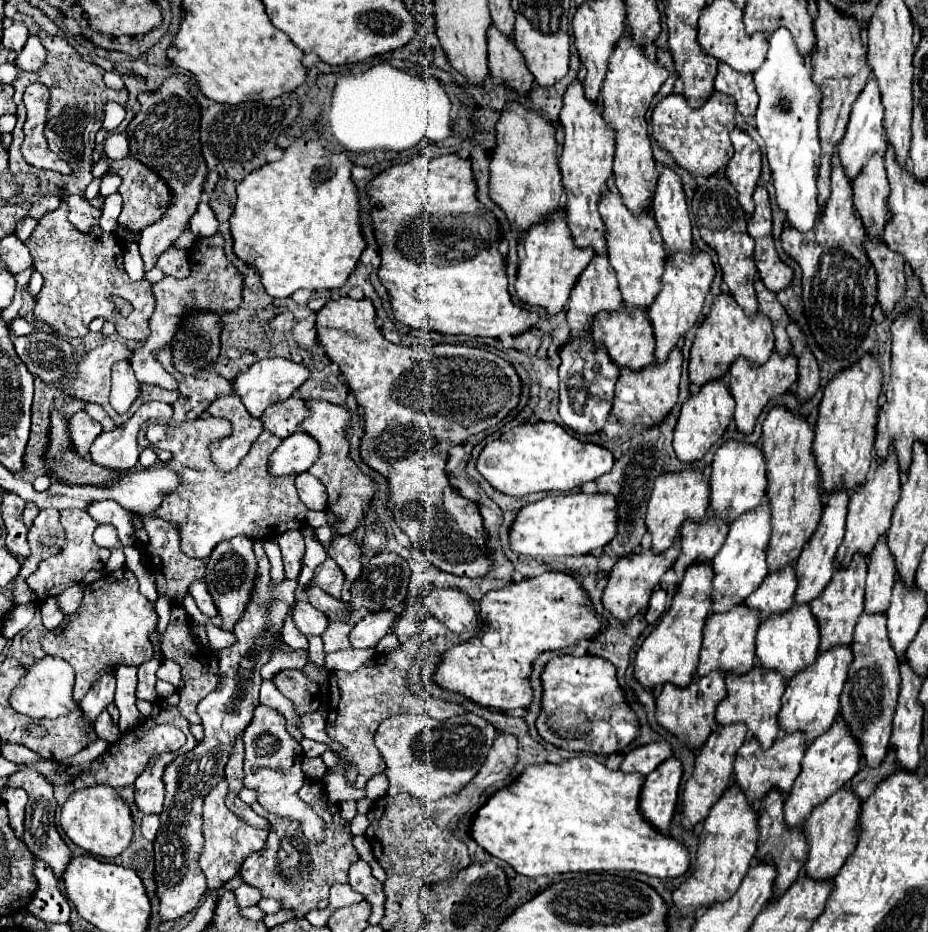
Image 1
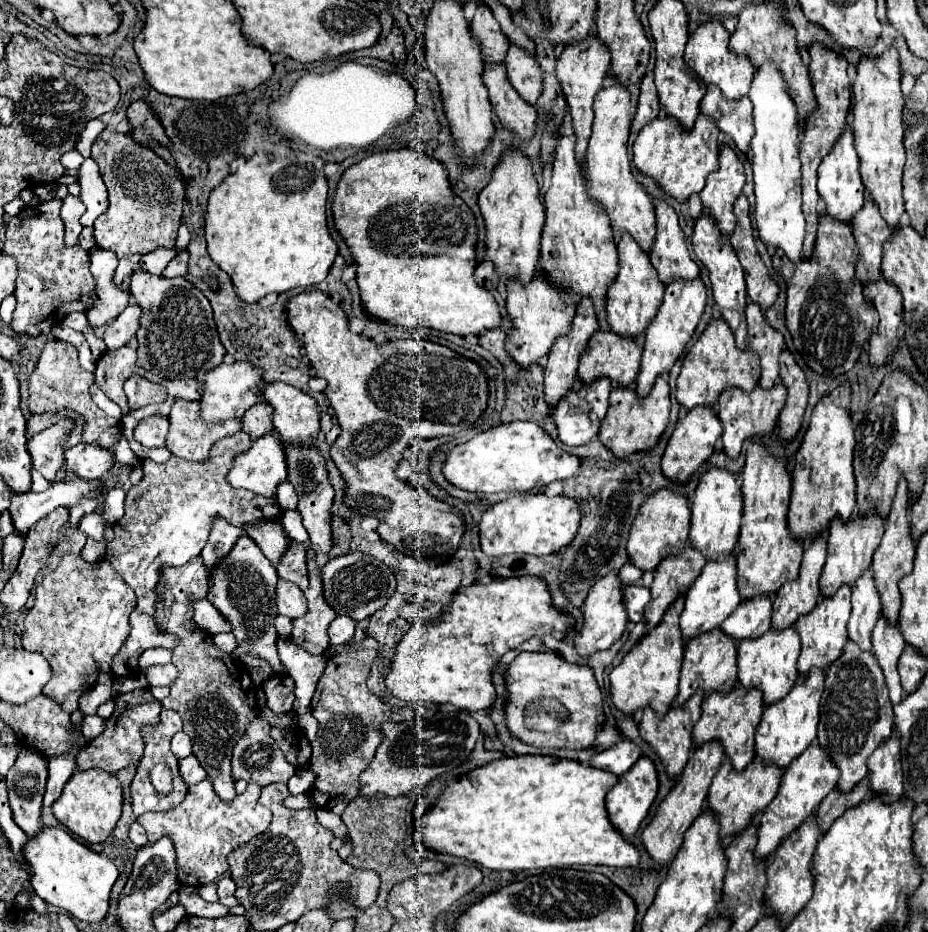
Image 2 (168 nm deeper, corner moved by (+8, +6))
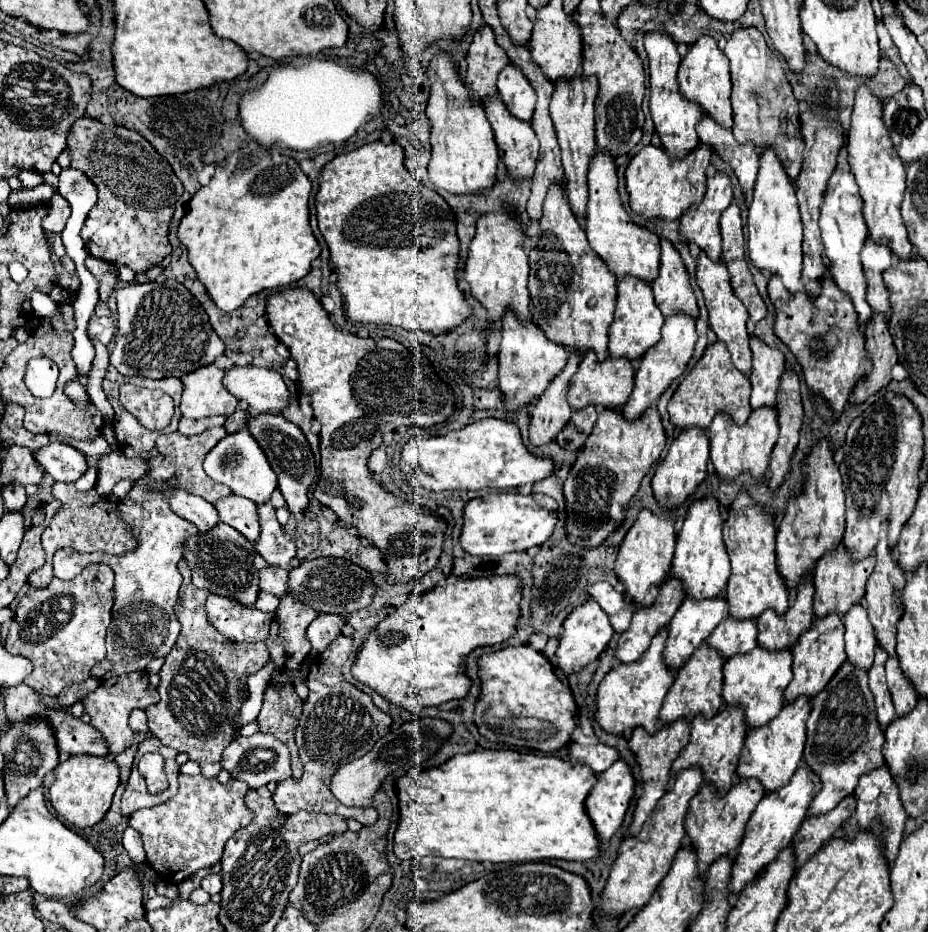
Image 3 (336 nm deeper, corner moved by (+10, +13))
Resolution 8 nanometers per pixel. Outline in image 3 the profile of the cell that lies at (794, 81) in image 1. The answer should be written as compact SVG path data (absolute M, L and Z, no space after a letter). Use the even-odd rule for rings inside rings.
M765 146L759 156L759 172L755 180L753 200L749 204L749 258L759 270L769 270L771 274L779 274L785 288L789 292L803 290L801 280L801 240L803 240L803 226L801 214L797 206L795 186L785 172L777 152L771 146Z

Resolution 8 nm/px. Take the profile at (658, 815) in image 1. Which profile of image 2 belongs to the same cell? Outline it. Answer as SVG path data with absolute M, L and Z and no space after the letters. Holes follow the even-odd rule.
M641 757L627 773L623 773L623 777L617 779L615 787L607 793L607 815L611 819L611 825L615 825L615 829L623 835L629 837L633 833L637 833L641 821L647 817L647 811L653 803L657 795L657 771L651 759Z

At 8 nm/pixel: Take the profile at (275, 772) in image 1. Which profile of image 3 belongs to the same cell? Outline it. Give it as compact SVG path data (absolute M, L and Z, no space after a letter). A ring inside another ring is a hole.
M253 734L253 736L237 736L223 752L221 760L223 768L235 778L235 780L245 780L249 788L261 788L269 782L283 782L291 776L291 764L289 764L289 750L287 746L277 740L271 734Z

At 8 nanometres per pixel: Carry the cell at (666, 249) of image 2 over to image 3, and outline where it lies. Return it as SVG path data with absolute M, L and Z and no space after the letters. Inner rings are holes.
M661 238L659 276L653 280L651 288L655 292L655 300L663 316L669 316L677 310L685 310L693 316L699 316L697 298L691 288L689 272L683 264L679 250L667 238Z

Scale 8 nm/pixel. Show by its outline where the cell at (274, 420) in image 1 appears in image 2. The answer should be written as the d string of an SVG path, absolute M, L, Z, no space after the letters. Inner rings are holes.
M255 403L243 417L241 417L241 431L251 435L253 439L267 435L273 431L271 423L271 407L267 403Z

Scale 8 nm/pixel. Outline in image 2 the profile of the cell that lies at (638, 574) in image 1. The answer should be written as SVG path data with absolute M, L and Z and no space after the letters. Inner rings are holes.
M609 573L605 575L601 581L597 581L591 589L589 589L589 595L585 599L585 605L581 607L583 611L583 627L579 629L579 637L575 637L575 649L581 657L587 657L595 651L603 651L603 649L609 649L625 631L625 625L627 625L627 611L621 603L621 589L623 589L623 583L619 579L617 573Z

